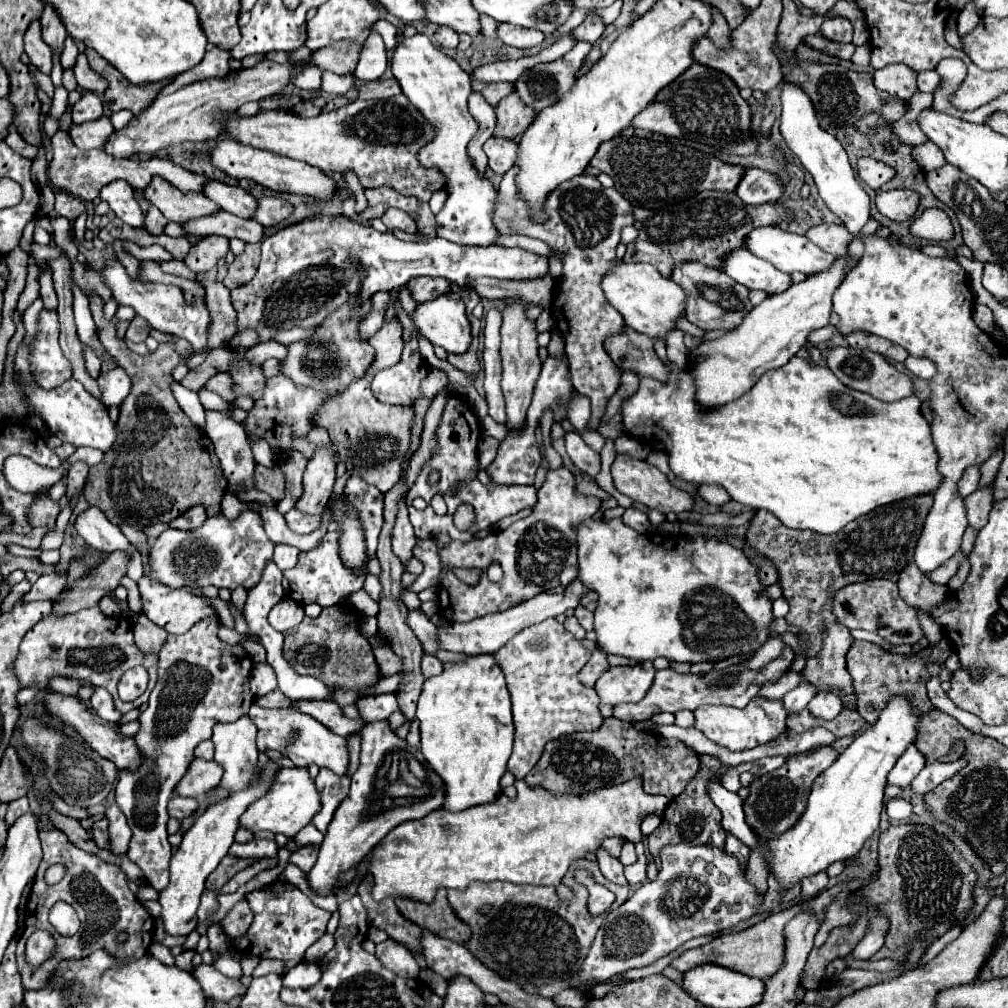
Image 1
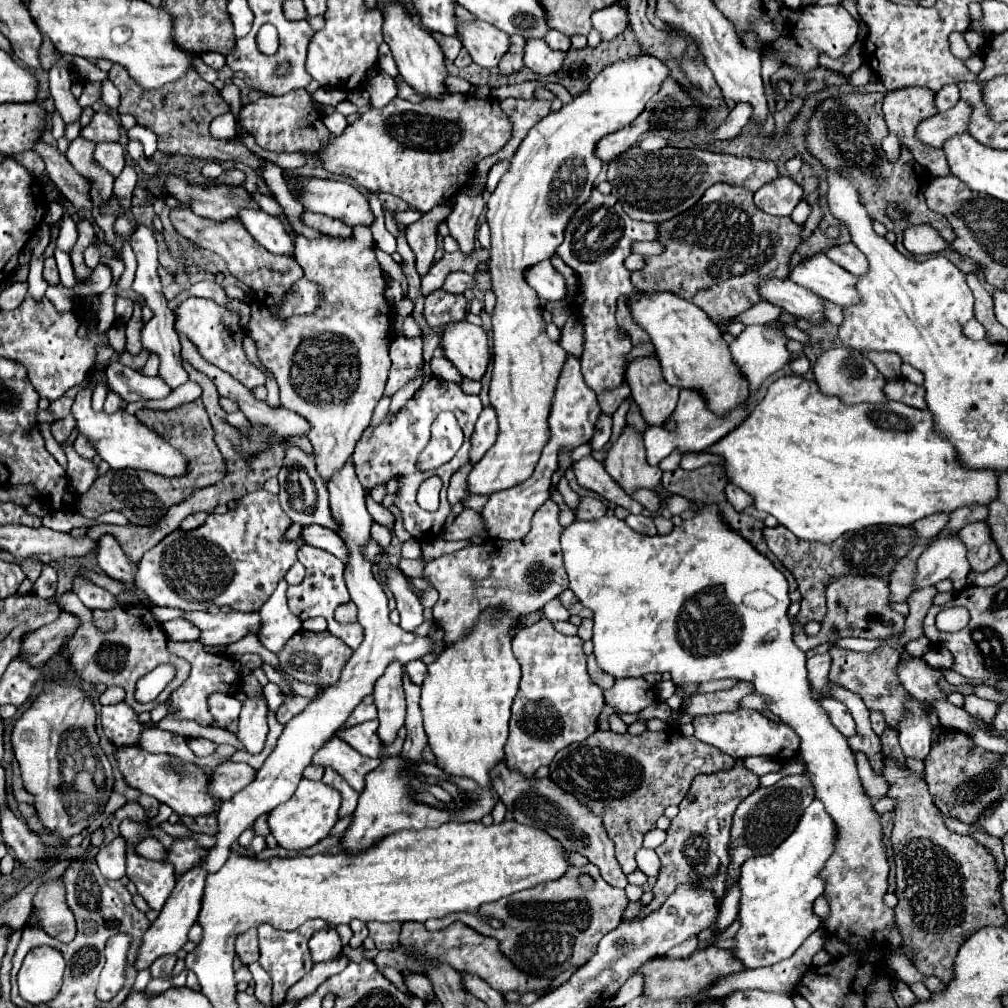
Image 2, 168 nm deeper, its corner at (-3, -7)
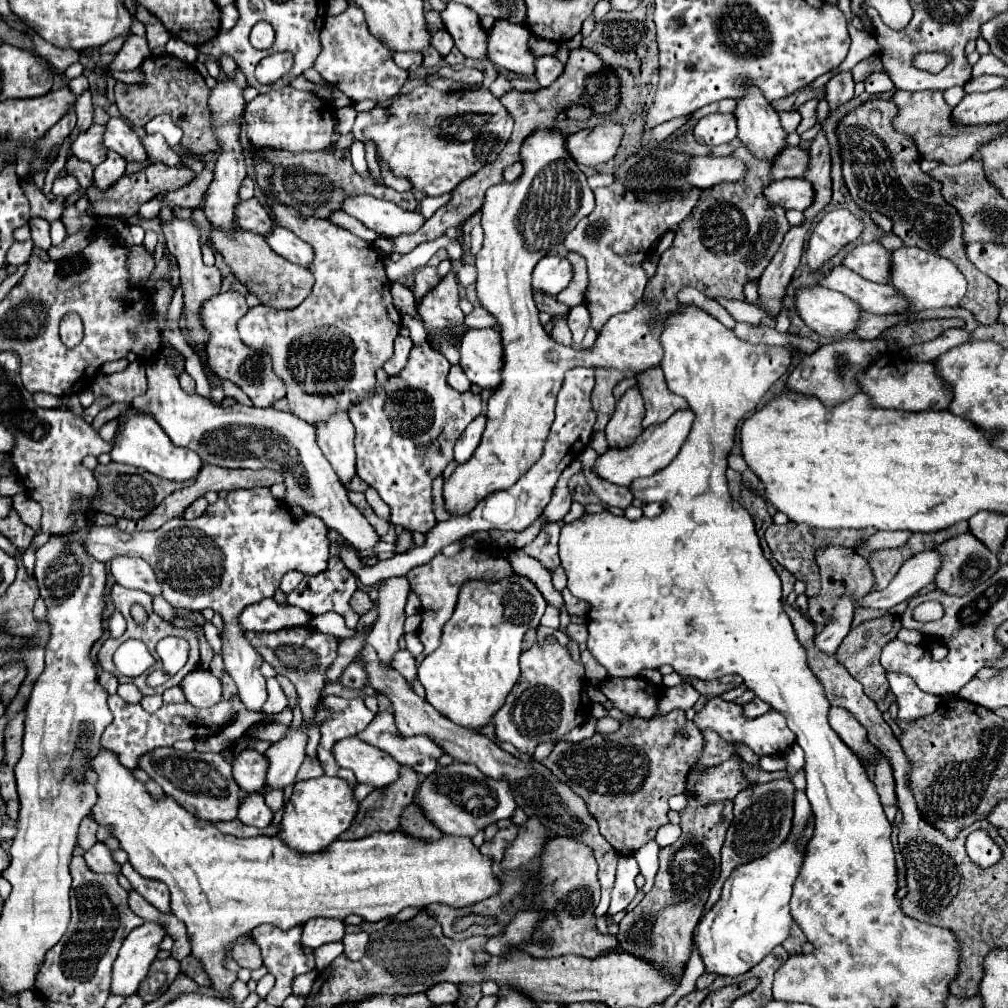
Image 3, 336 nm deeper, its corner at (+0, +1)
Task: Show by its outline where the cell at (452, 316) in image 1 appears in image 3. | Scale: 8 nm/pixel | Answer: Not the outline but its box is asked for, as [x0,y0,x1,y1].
[458,328,500,388]

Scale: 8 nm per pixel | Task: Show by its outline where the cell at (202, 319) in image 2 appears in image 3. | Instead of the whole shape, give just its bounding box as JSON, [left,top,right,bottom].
[200,290,284,408]

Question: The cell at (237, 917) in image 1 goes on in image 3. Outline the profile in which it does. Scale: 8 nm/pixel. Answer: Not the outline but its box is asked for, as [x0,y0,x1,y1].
[230,936,262,970]

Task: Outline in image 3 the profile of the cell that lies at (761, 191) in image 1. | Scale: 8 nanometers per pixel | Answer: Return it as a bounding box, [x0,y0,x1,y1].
[764,178,814,210]

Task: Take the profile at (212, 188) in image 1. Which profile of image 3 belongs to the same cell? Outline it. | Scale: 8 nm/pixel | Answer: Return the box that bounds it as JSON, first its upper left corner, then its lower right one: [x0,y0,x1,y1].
[264,224,312,268]

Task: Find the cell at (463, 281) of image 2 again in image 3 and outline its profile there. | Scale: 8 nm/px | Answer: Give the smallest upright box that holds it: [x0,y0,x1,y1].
[414,266,440,300]

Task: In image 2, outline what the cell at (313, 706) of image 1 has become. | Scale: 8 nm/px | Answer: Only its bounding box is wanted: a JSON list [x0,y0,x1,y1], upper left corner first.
[339,720,403,758]

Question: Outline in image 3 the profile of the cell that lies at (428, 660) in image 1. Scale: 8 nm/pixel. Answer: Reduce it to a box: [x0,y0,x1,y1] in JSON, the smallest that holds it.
[392,650,416,682]

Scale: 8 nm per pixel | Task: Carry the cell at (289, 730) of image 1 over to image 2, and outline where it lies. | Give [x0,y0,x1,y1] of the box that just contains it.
[313,738,379,792]

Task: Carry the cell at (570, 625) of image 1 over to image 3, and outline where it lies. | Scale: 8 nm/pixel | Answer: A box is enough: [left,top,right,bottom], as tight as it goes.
[540,606,560,630]

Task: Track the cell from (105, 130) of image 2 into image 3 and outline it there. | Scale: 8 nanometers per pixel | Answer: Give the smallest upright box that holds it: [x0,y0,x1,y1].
[104,118,148,162]

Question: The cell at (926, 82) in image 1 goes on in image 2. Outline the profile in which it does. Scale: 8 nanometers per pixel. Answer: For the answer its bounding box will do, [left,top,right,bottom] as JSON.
[935,86,959,110]

